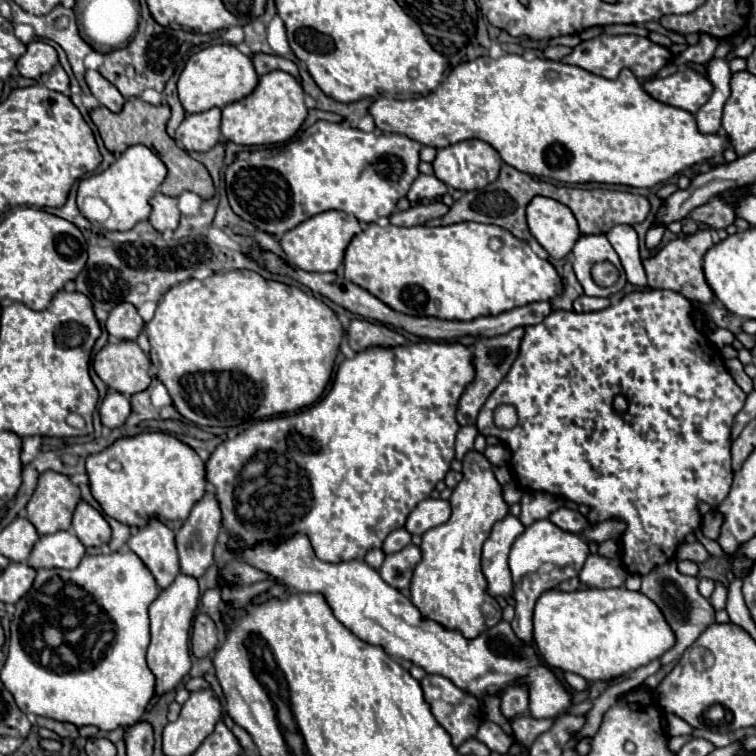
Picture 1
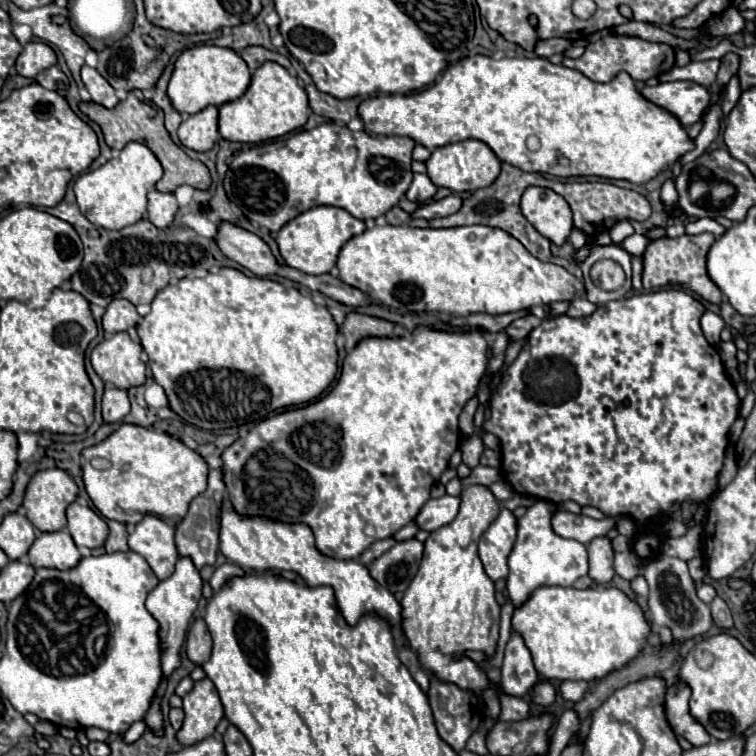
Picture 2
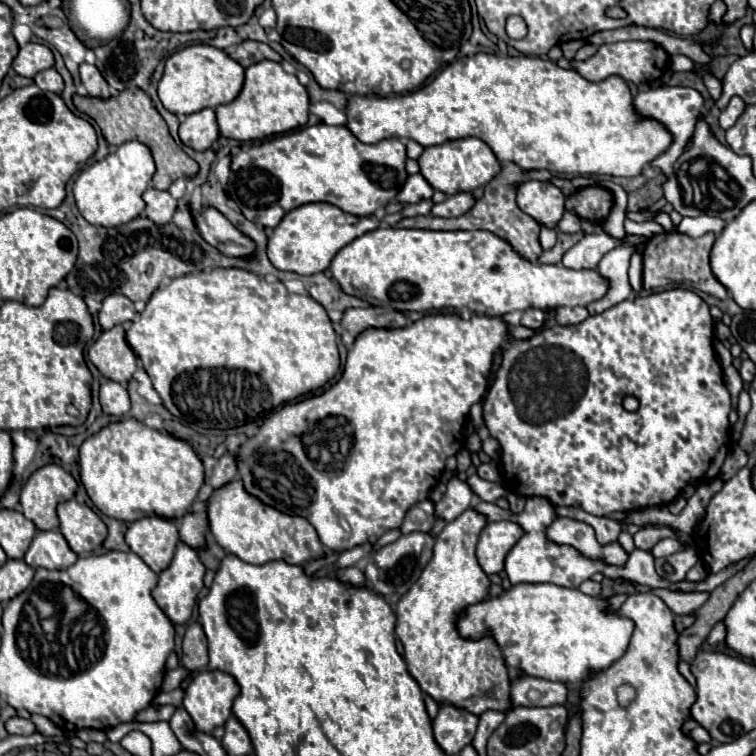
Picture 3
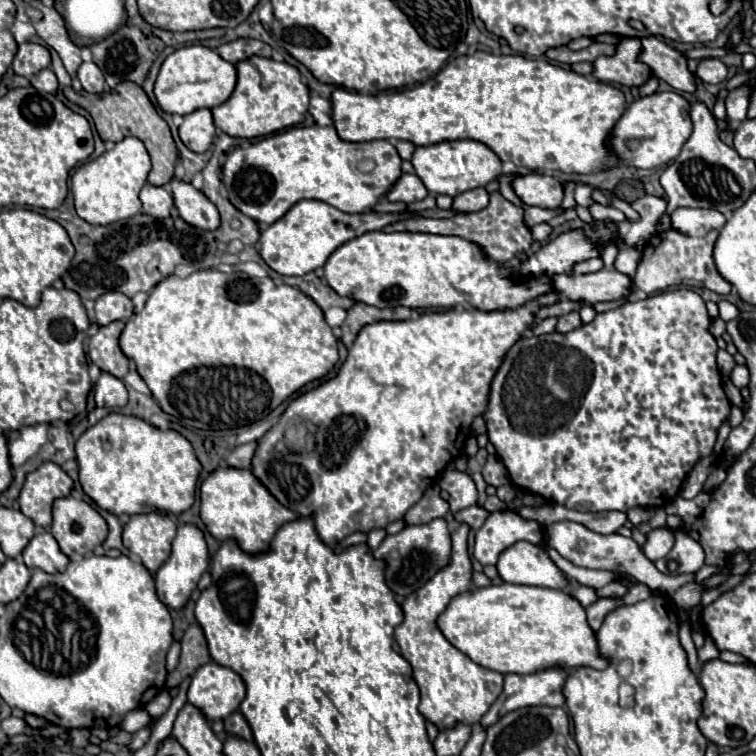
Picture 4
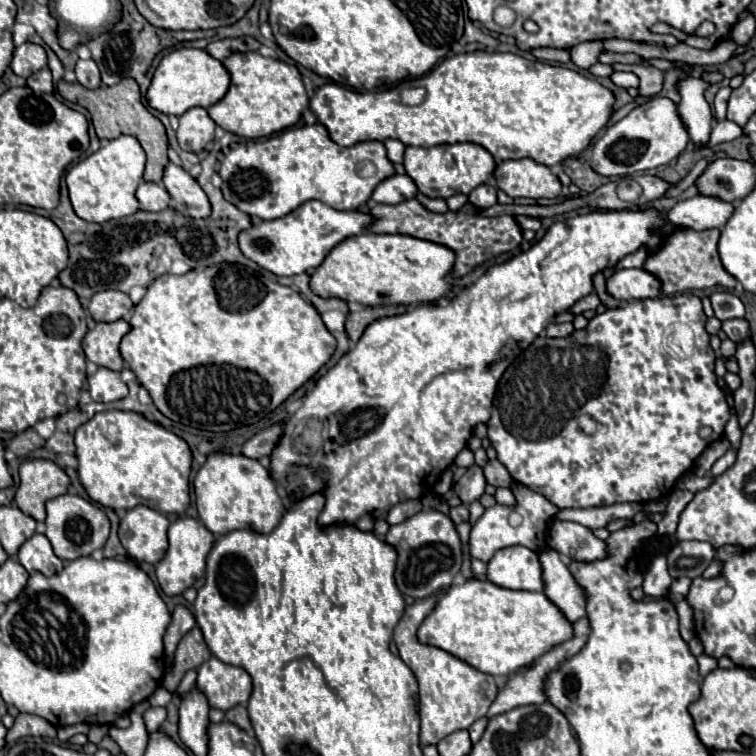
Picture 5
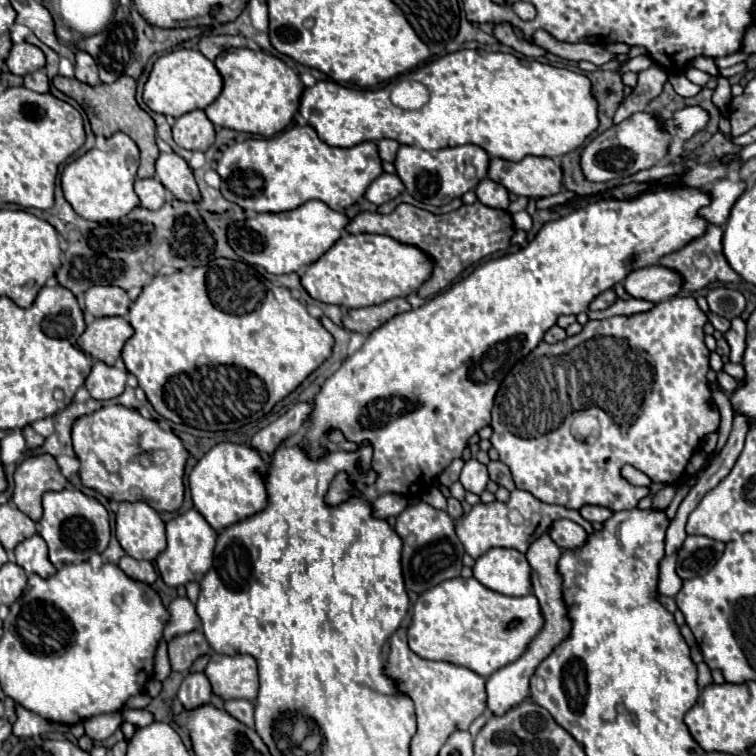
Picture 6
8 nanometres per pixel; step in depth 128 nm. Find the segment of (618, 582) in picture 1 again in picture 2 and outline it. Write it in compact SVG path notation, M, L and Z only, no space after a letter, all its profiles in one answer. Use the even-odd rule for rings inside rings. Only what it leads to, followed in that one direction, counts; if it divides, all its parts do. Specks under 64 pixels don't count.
M604 536L588 544L588 576L598 584L608 584L616 576L614 572L614 550L612 542Z

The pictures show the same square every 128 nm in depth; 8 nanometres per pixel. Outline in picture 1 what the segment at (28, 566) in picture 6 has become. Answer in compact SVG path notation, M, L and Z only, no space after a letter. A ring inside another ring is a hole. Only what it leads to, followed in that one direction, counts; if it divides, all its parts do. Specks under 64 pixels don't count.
M60 530L54 534L42 536L28 558L28 566L32 568L76 568L86 554L84 544L80 544L78 536L72 530Z

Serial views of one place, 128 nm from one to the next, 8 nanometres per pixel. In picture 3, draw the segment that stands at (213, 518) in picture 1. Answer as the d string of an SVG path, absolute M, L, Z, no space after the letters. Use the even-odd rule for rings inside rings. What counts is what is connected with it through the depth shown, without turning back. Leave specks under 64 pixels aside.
M228 454L228 456L222 456L218 460L218 464L214 466L214 472L210 476L210 486L212 490L218 490L222 488L224 484L230 484L238 480L238 468L236 468L236 456ZM206 508L200 512L188 512L182 518L182 526L178 530L180 542L184 542L186 546L190 546L194 550L206 548L208 530L210 530L210 524L208 524L208 516L206 516Z

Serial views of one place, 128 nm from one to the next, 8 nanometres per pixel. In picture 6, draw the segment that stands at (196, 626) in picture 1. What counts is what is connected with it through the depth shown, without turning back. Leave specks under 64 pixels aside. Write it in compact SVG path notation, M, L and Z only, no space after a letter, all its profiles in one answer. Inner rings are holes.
M188 632L178 638L174 638L168 644L168 654L170 654L170 664L172 670L176 672L188 672L192 662L200 656L208 656L212 650L204 638L202 632Z

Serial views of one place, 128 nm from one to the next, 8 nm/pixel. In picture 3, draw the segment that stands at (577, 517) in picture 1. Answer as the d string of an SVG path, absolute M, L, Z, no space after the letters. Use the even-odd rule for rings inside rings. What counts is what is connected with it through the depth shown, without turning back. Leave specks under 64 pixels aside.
M556 518L548 526L548 538L556 544L568 544L580 550L584 556L594 560L604 560L608 564L624 564L628 554L620 548L618 542L608 546L598 544L594 530L586 522L576 522L572 518Z

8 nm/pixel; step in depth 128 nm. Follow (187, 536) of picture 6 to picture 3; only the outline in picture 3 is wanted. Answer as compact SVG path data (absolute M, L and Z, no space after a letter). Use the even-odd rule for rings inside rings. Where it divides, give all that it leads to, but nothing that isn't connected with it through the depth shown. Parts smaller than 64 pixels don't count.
M180 542L178 548L176 548L172 566L168 566L164 572L160 572L160 580L158 580L156 588L152 590L154 602L160 606L160 610L168 616L168 620L172 624L184 624L192 616L192 610L194 610L196 598L198 598L198 592L204 586L204 582L202 582L204 572L206 572L206 568L202 566L202 562L198 558L198 552Z

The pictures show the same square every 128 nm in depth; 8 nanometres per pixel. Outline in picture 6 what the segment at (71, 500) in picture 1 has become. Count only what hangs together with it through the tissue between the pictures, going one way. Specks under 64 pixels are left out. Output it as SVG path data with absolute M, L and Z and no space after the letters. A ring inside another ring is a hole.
M50 454L26 458L14 472L14 504L32 520L42 516L42 494L48 490L62 490L66 486L56 460Z

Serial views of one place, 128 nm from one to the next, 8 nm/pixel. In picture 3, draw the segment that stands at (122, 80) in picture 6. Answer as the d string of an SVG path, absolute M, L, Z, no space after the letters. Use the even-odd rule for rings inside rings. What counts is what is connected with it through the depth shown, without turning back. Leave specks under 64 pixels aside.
M136 88L136 94L134 94L134 90L124 90L124 92L120 92L120 96L110 98L110 100L100 100L100 98L90 98L90 96L88 98L74 96L74 106L98 122L108 144L120 146L126 140L138 140L152 150L152 156L154 156L154 162L158 168L158 172L154 174L154 180L152 180L154 188L168 190L168 186L176 178L182 178L182 176L192 178L198 174L198 164L174 142L164 118L154 108L150 96L146 92L142 92L140 88ZM134 118L136 118L136 124L134 124Z

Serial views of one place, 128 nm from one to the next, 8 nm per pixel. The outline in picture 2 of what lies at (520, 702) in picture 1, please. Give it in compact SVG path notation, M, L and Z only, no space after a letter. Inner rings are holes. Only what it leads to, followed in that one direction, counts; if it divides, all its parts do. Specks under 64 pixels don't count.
M540 500L534 506L530 506L522 518L518 518L518 538L508 556L508 594L514 608L526 604L532 592L540 586L572 586L574 580L586 576L588 572L586 546L576 540L556 536L556 532L552 530L550 518L554 510L556 508L550 502ZM514 632L504 650L502 664L502 690L508 696L524 698L538 680L538 672L534 668L530 650L524 644L524 638Z

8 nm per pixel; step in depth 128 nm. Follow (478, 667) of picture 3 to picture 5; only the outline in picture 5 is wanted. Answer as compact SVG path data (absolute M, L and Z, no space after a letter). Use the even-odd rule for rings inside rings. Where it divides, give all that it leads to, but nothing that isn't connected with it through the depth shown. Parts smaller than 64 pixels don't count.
M438 594L428 596L428 600L420 600L420 602L406 606L404 616L394 628L394 642L398 646L400 658L414 672L418 686L420 686L420 720L422 720L420 742L422 746L438 744L444 736L462 728L470 728L478 718L486 716L490 704L494 702L498 694L498 684L494 676L482 674L480 670L444 652L442 648L418 642L416 630L420 628L422 620L434 610L436 602L438 602Z

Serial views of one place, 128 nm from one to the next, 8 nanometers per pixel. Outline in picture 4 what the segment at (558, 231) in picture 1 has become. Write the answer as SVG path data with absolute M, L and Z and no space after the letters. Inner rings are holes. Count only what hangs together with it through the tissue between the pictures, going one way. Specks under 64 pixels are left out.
M526 174L520 176L512 182L512 188L516 196L526 204L526 206L538 206L538 208L548 208L556 210L562 204L564 190L562 184L544 174Z

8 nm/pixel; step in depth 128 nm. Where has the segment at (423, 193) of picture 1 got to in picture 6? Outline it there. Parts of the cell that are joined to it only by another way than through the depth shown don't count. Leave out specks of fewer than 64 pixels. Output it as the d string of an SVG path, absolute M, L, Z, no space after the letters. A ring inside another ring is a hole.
M384 172L382 176L378 176L378 178L370 184L370 188L368 188L368 192L366 192L366 198L368 198L372 204L380 206L380 204L384 204L384 202L396 198L396 196L402 194L402 192L404 192L404 182L402 182L396 174L386 174L386 172Z

